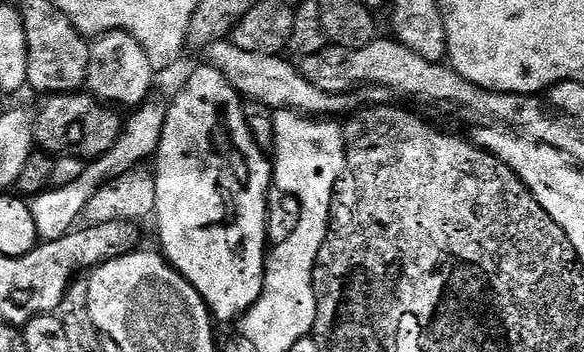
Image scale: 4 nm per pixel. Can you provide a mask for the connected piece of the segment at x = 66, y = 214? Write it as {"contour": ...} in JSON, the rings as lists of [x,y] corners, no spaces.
{"contour":[[[151,102],[141,103],[132,112],[134,115],[127,119],[117,143],[109,152],[92,160],[79,179],[65,186],[47,189],[32,198],[30,202],[32,217],[35,219],[37,234],[44,242],[63,238],[66,233],[70,232],[76,226],[75,221],[80,220],[86,205],[99,188],[138,168],[142,164],[141,161],[147,158],[150,160],[156,156],[157,146],[161,144],[163,137],[167,111],[164,106],[161,108],[159,104]]]}

